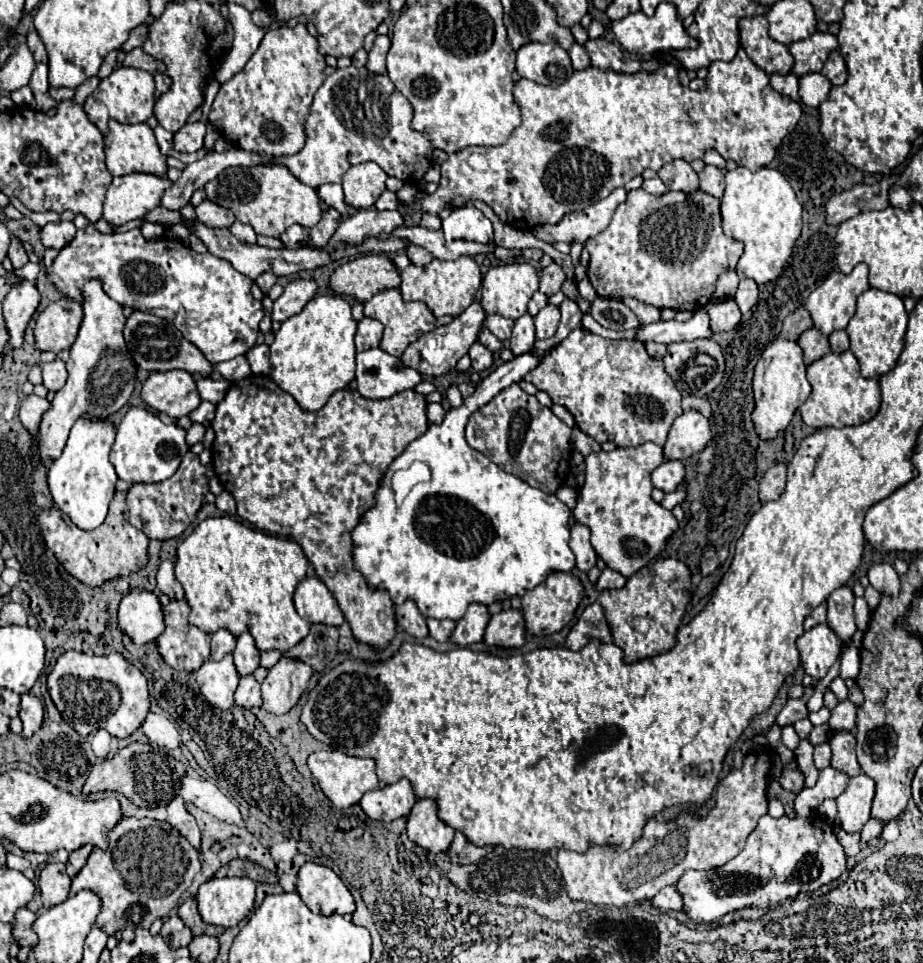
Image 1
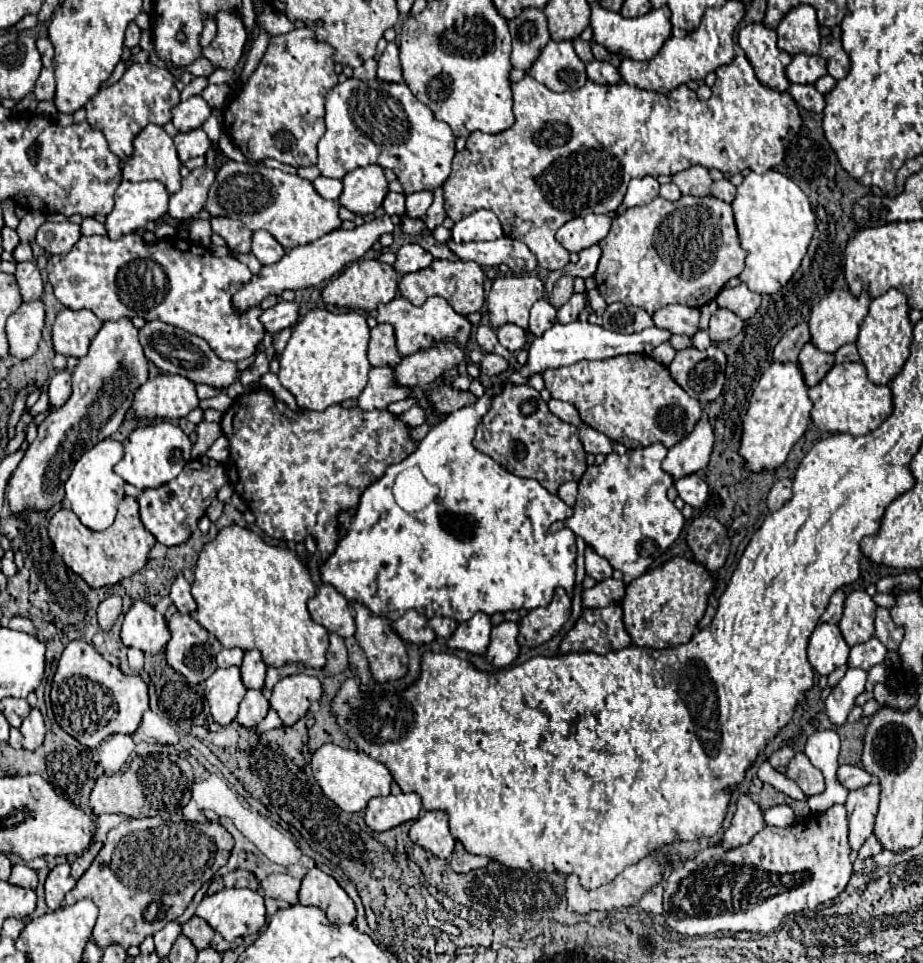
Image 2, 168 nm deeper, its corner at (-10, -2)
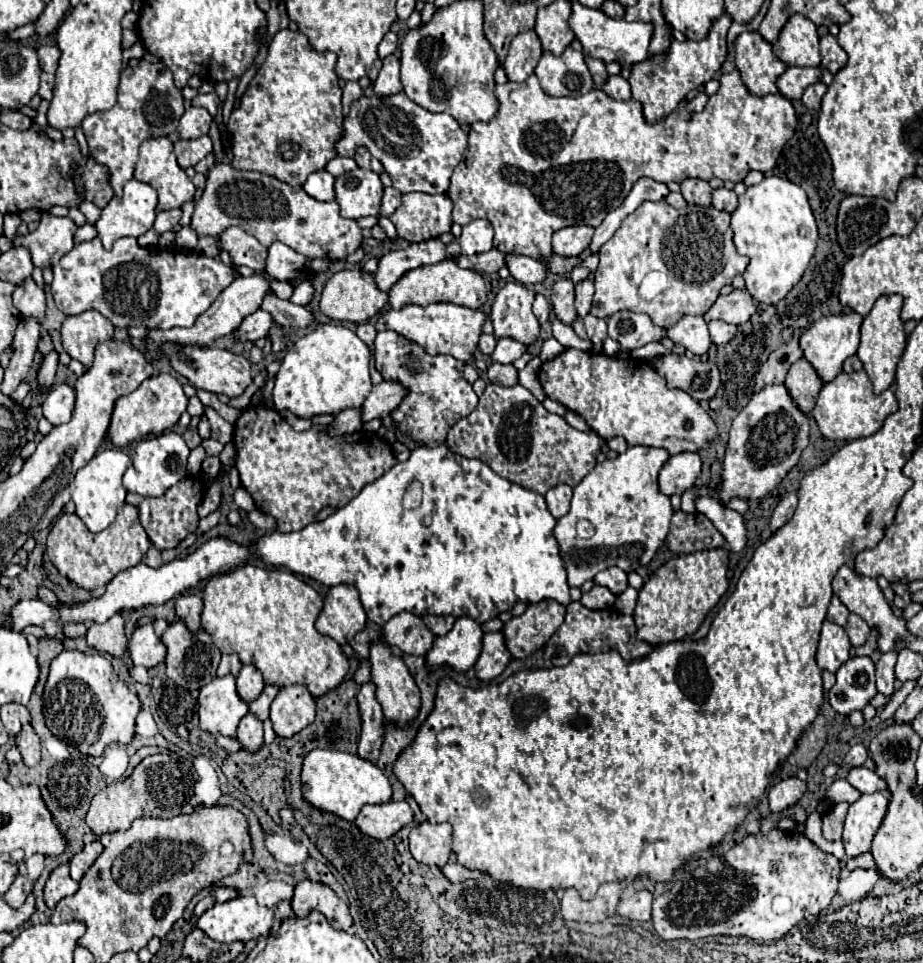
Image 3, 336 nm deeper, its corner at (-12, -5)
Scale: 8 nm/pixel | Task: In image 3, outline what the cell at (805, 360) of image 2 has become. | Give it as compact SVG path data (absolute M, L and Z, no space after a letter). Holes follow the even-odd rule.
M800 358L798 362L794 362L786 378L786 388L792 400L806 414L810 414L822 384L824 384L822 378L816 374L816 370L812 370L812 364L806 358Z

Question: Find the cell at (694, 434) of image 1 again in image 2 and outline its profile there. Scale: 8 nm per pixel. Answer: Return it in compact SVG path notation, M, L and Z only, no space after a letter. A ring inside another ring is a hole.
M700 419L698 427L694 427L694 431L686 439L668 449L668 455L662 461L662 469L674 481L690 473L696 473L708 465L712 445L714 445L712 427L706 419Z

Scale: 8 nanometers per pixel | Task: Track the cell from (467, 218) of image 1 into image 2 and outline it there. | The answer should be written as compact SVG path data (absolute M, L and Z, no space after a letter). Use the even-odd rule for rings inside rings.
M480 209L472 215L458 221L452 229L452 239L456 243L470 243L470 241L494 241L502 237L502 225L492 211Z

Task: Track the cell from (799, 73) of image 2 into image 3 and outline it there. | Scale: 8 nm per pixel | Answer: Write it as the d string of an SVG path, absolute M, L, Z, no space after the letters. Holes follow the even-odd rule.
M788 66L786 72L778 78L778 90L782 96L794 100L794 98L800 98L804 88L810 86L810 84L816 84L820 82L820 76L822 76L822 70L820 68L802 68L802 66Z

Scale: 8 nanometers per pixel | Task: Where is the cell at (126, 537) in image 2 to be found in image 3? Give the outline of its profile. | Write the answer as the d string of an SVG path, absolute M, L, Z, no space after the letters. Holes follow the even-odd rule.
M124 504L118 510L114 524L100 534L92 534L76 514L58 516L48 534L48 554L54 566L84 590L106 586L116 574L136 566L150 546L152 542L138 520L138 508L132 504Z

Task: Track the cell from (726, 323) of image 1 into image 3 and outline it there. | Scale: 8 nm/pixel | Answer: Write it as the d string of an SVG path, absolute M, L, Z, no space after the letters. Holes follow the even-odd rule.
M720 320L708 322L708 328L710 328L710 338L714 344L728 344L736 336L736 326L720 322Z

